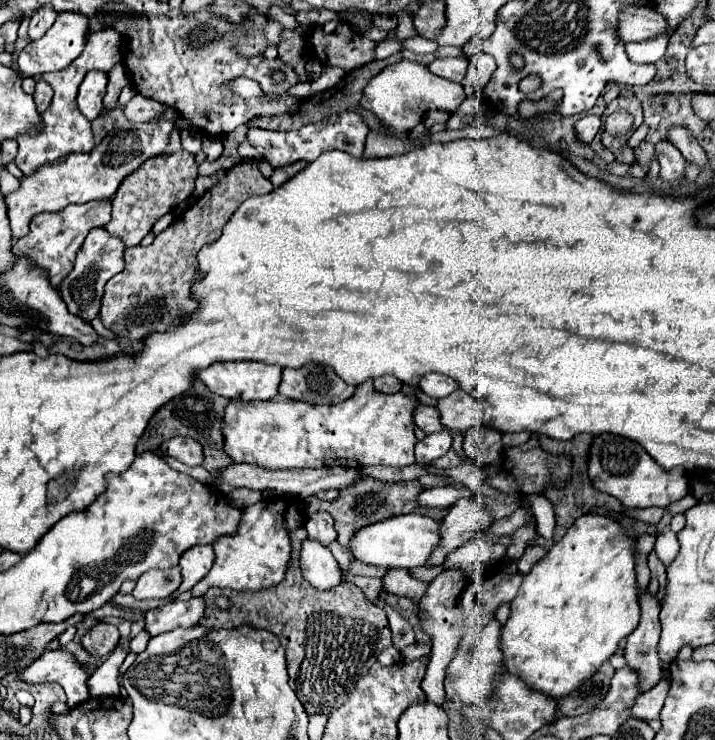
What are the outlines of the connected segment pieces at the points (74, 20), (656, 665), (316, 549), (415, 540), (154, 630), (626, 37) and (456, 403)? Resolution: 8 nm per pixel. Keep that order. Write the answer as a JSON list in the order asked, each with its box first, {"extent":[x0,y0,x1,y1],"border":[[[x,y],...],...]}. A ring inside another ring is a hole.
[{"extent":[18,12,90,76],"border":[[[60,12],[56,22],[52,24],[52,28],[38,40],[32,40],[18,56],[18,66],[22,76],[40,76],[44,72],[54,72],[54,70],[62,70],[66,66],[70,66],[76,56],[80,56],[80,52],[84,50],[86,42],[90,36],[90,18],[82,16],[80,12]]]},{"extent":[624,592,662,692],"border":[[[646,592],[640,596],[640,606],[642,606],[642,618],[638,628],[628,636],[628,644],[624,648],[624,660],[628,668],[632,668],[638,674],[640,692],[646,692],[654,688],[656,682],[662,678],[660,656],[658,656],[660,604],[656,596],[650,596]]]},{"extent":[300,540,344,592],"border":[[[306,540],[300,554],[302,576],[320,592],[330,592],[344,582],[344,574],[332,552],[320,542]]]},{"extent":[350,512,442,568],"border":[[[416,512],[388,518],[378,524],[362,528],[352,538],[350,554],[354,560],[360,560],[364,564],[376,564],[386,568],[418,568],[418,566],[424,566],[430,560],[434,548],[438,548],[442,540],[440,526],[442,526],[442,520],[434,520],[430,516],[422,516]]]},{"extent":[146,598,204,636],"border":[[[190,598],[188,602],[182,600],[174,600],[170,604],[164,604],[160,608],[148,610],[146,612],[146,630],[150,632],[150,636],[168,632],[172,628],[190,628],[196,626],[200,622],[200,618],[204,616],[204,598]]]},{"extent":[618,6,668,42],"border":[[[652,6],[626,8],[620,14],[618,36],[624,42],[644,42],[668,32],[668,20]]]},{"extent":[438,390,482,434],"border":[[[456,390],[450,396],[440,398],[438,410],[442,416],[442,424],[446,428],[460,430],[462,434],[468,432],[468,428],[482,424],[482,408],[478,400],[466,390]]]}]

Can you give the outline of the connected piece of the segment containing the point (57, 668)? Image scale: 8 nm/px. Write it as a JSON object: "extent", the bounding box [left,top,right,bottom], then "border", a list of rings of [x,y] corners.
{"extent":[20,650,90,708],"border":[[[46,650],[38,660],[34,660],[20,676],[24,682],[56,682],[68,694],[68,704],[74,708],[90,698],[88,680],[90,672],[86,664],[78,662],[66,650]]]}

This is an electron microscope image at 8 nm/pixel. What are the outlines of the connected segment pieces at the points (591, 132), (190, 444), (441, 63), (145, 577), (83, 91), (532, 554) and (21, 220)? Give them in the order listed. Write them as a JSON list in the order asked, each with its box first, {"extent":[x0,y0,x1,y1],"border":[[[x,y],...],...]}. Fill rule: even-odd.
[{"extent":[574,114,602,144],"border":[[[588,114],[588,116],[580,118],[574,128],[576,128],[578,138],[580,138],[582,142],[590,144],[590,140],[596,136],[596,132],[600,130],[600,126],[602,126],[602,118],[600,118],[600,116],[594,116],[594,114]]]},{"extent":[160,436,204,466],"border":[[[176,436],[172,440],[166,440],[160,448],[162,448],[164,454],[180,460],[186,466],[202,466],[202,462],[204,462],[202,446],[196,444],[196,440]]]},{"extent":[428,56,468,82],"border":[[[462,56],[462,58],[436,58],[432,64],[428,64],[428,68],[436,76],[442,76],[452,82],[462,82],[468,72],[468,58],[466,56]]]},{"extent":[132,566,182,600],"border":[[[174,566],[168,570],[148,570],[138,578],[132,596],[136,600],[168,598],[174,590],[178,590],[180,584],[182,584],[180,566]]]},{"extent":[78,70,108,120],"border":[[[90,70],[84,76],[78,92],[78,108],[88,120],[94,120],[100,116],[106,86],[108,86],[108,74],[102,70]]]},{"extent":[518,544,546,574],"border":[[[530,544],[530,546],[526,548],[526,552],[524,552],[524,556],[522,556],[520,562],[518,562],[518,570],[524,572],[524,574],[528,574],[528,572],[532,570],[532,566],[534,566],[536,562],[540,562],[544,556],[546,556],[546,548],[536,546],[536,544]]]},{"extent":[6,124,172,236],"border":[[[128,124],[124,128],[114,128],[98,146],[94,146],[92,152],[68,154],[60,160],[44,164],[36,174],[24,176],[20,190],[6,196],[12,236],[26,236],[36,214],[60,212],[70,204],[84,204],[90,200],[110,200],[126,176],[136,172],[136,168],[140,168],[146,160],[164,154],[170,142],[170,130],[172,126],[168,124],[158,126],[158,130],[154,124]]]}]

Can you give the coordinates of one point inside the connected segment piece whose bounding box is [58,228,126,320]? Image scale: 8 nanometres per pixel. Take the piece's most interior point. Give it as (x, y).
(100, 258)

